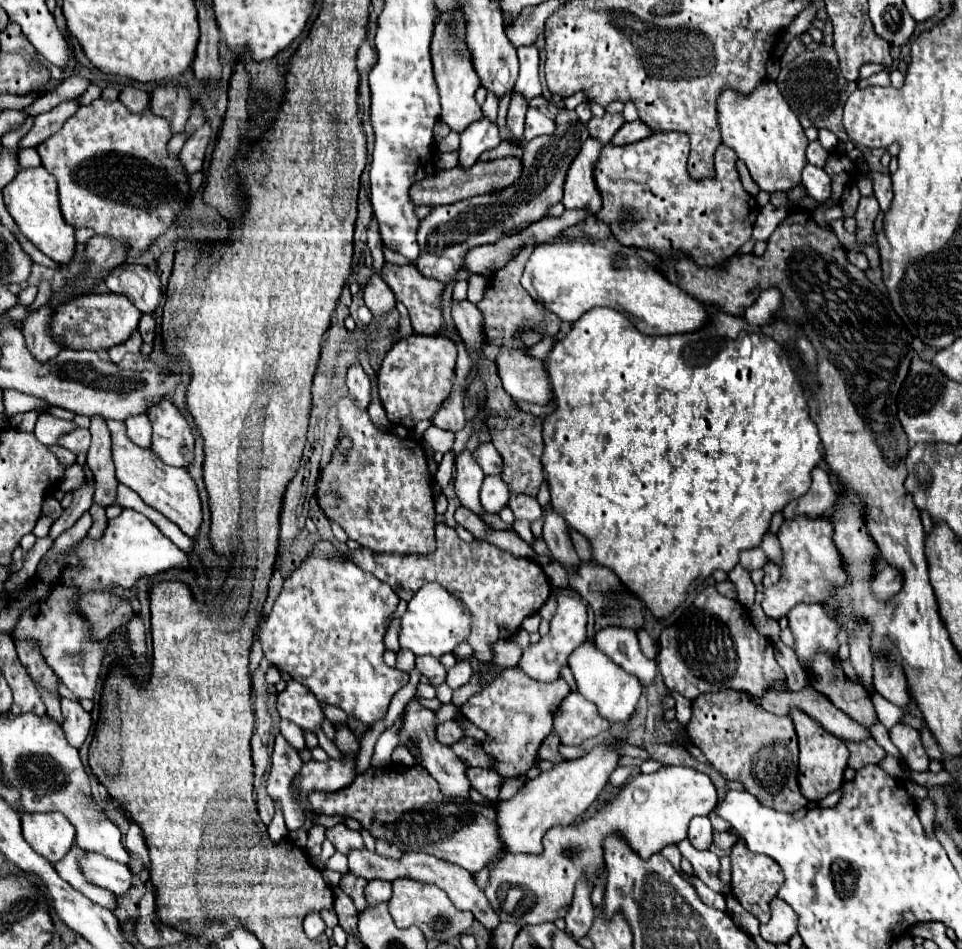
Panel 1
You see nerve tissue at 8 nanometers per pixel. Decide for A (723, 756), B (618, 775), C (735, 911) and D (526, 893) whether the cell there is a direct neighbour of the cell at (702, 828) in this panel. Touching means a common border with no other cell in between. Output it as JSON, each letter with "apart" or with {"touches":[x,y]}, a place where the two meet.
{"A":"apart","B":"apart","C":"apart","D":{"touches":[689,823]}}

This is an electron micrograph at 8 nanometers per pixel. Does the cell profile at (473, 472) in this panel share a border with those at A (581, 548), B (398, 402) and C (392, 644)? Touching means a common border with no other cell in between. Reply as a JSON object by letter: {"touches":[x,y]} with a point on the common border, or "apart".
{"A":"apart","B":"apart","C":"apart"}

